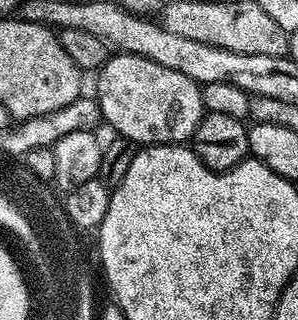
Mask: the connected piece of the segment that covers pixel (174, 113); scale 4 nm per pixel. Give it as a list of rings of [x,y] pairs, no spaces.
[[[113,54],[96,73],[95,79],[97,79],[95,95],[101,107],[102,121],[106,125],[110,124],[118,137],[129,139],[135,145],[184,145],[199,126],[203,115],[201,85],[187,78],[187,74],[179,74],[179,70],[167,70],[167,66],[159,66],[159,62],[151,62],[142,56]]]

